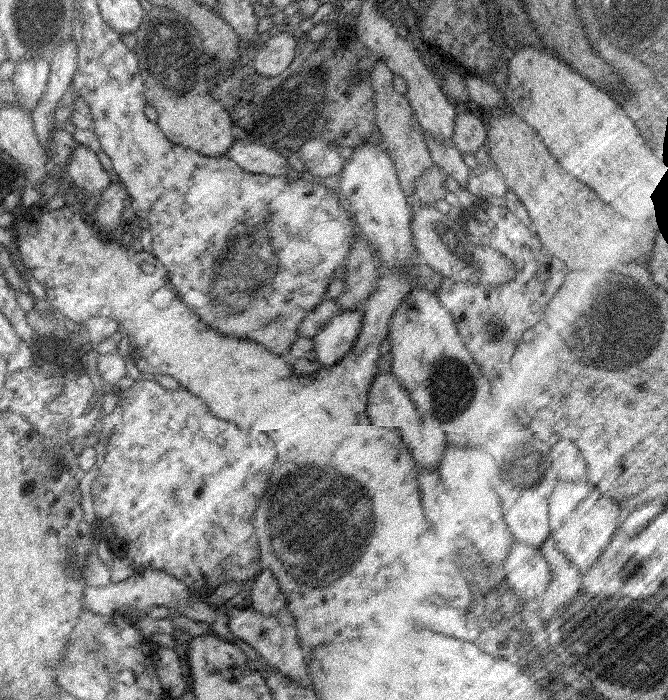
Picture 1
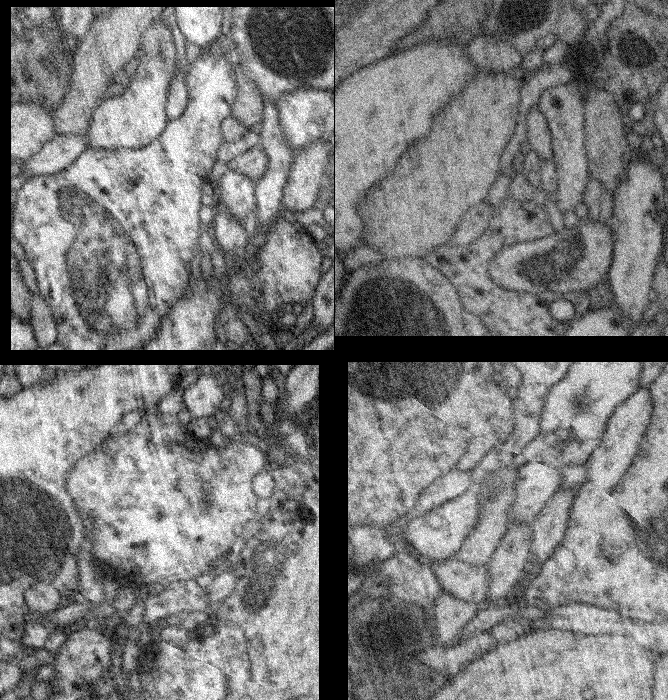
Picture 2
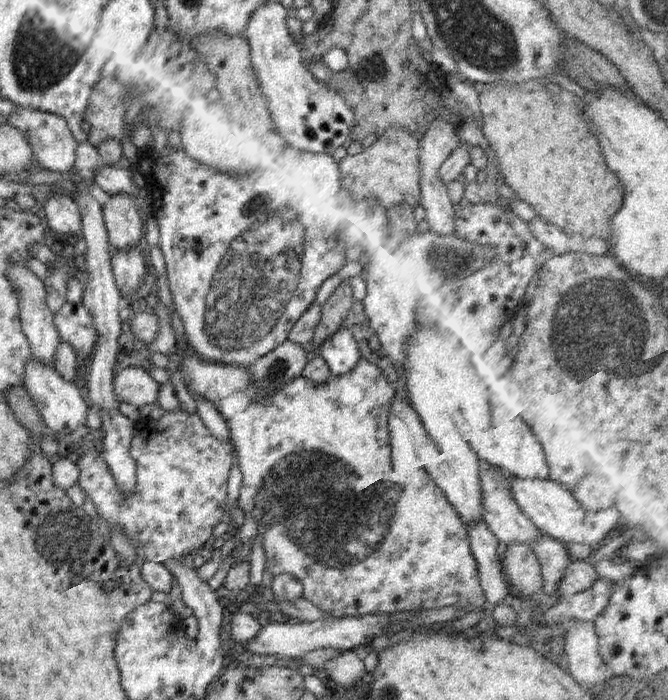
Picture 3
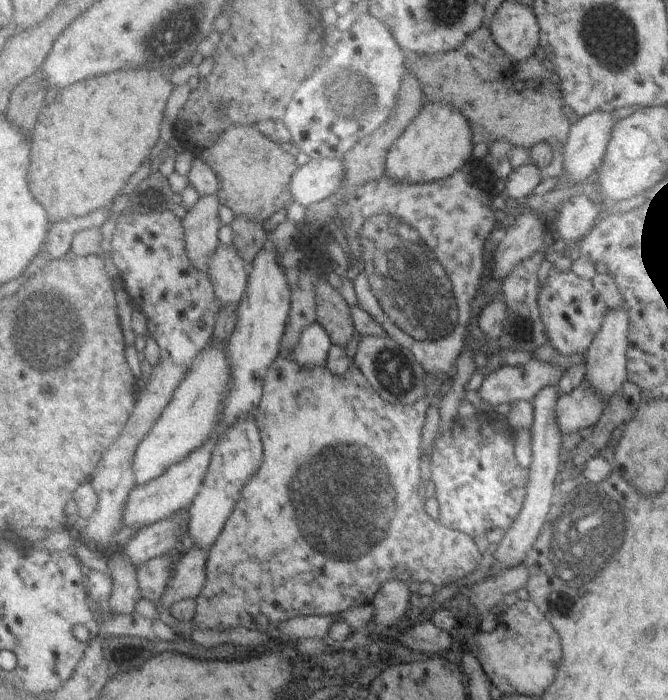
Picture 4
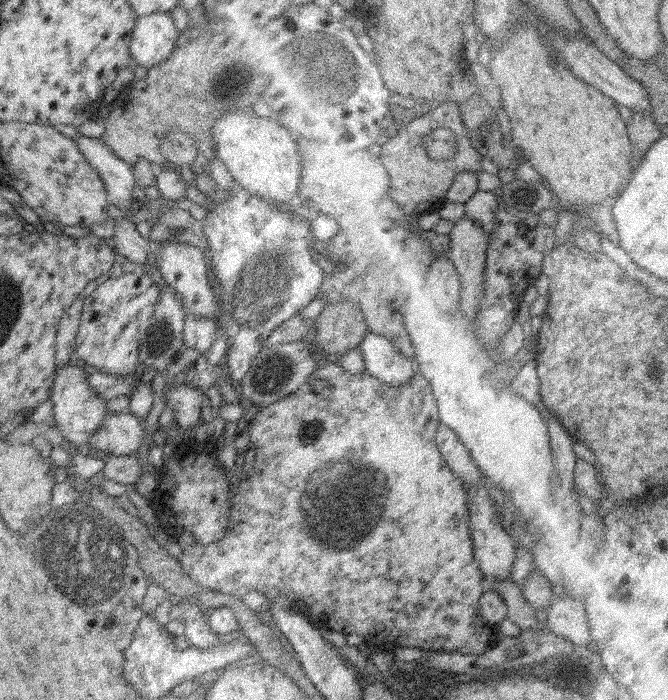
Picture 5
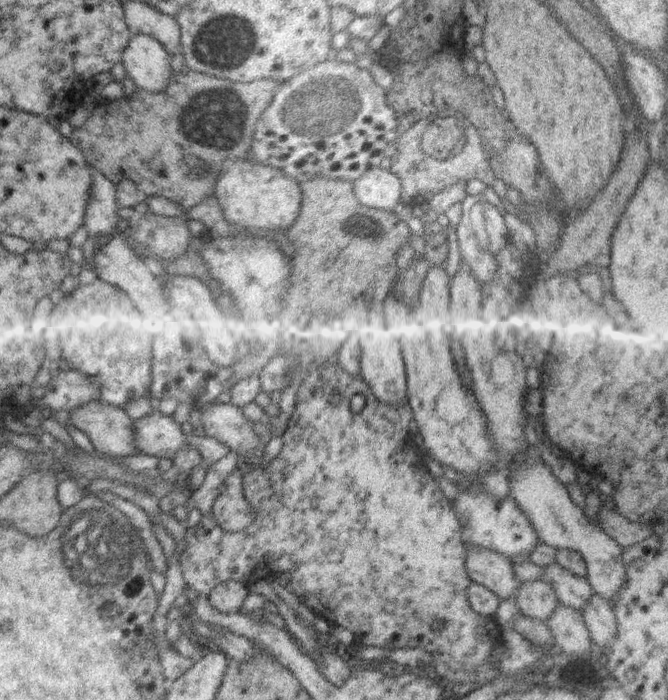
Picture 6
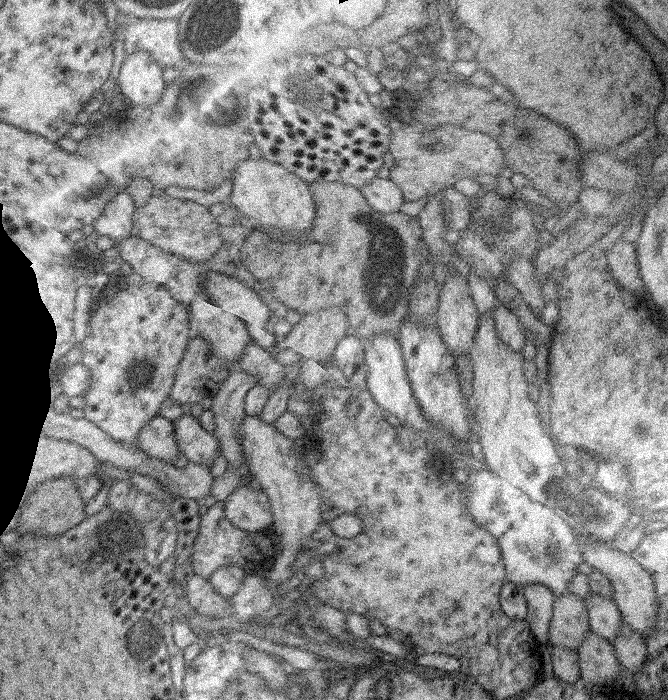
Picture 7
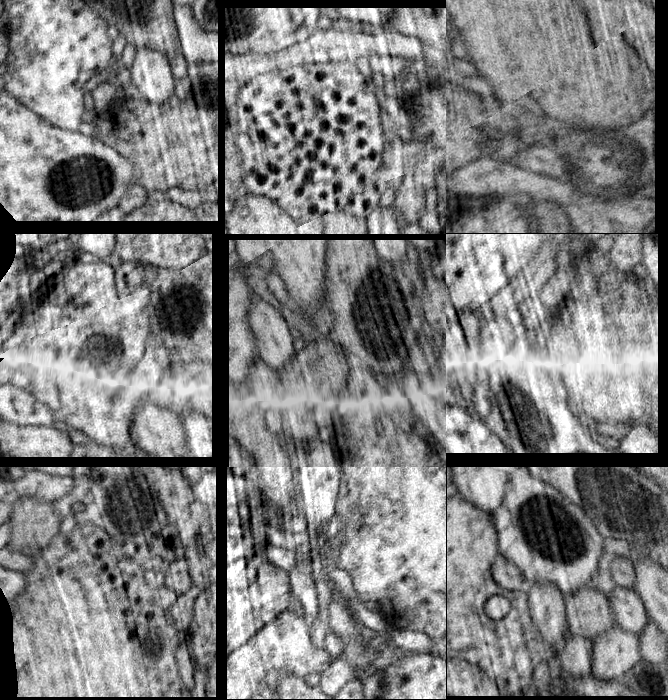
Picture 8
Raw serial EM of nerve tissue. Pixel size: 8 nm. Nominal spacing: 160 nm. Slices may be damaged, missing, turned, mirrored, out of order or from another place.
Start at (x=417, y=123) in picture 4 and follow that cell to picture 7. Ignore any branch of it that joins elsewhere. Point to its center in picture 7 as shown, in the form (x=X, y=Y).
(x=276, y=198)

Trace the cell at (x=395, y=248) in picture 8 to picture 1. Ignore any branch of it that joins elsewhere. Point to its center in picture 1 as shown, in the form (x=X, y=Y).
(x=261, y=160)

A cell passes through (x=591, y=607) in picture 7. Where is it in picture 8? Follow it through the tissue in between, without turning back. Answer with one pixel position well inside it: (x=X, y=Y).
(x=630, y=614)

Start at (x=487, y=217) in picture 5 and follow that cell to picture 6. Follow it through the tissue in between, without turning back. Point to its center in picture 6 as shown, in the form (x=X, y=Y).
(x=483, y=228)

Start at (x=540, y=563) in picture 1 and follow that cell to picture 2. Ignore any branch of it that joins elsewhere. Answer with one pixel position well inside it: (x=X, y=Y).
(x=464, y=582)

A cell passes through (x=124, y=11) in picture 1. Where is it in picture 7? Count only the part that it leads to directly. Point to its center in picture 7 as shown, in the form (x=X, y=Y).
(x=140, y=76)

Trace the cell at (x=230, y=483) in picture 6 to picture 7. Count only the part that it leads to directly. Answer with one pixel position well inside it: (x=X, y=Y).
(x=248, y=508)

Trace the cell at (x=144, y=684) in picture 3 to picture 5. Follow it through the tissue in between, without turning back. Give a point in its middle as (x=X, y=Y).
(x=154, y=667)

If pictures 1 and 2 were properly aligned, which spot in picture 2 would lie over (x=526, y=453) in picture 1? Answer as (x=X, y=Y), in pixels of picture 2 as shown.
(x=496, y=469)

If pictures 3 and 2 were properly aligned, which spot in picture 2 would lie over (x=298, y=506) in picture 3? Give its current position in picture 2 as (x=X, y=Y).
(x=21, y=530)

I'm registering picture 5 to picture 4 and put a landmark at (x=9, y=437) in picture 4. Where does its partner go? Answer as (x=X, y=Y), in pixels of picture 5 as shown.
(x=647, y=403)

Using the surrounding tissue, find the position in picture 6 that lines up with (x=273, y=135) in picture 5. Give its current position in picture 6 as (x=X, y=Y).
(x=259, y=164)

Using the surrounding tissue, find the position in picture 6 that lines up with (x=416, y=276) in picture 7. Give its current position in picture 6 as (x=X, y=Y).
(x=404, y=287)

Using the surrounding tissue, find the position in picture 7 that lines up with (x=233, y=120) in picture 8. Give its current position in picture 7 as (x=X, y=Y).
(x=238, y=107)

